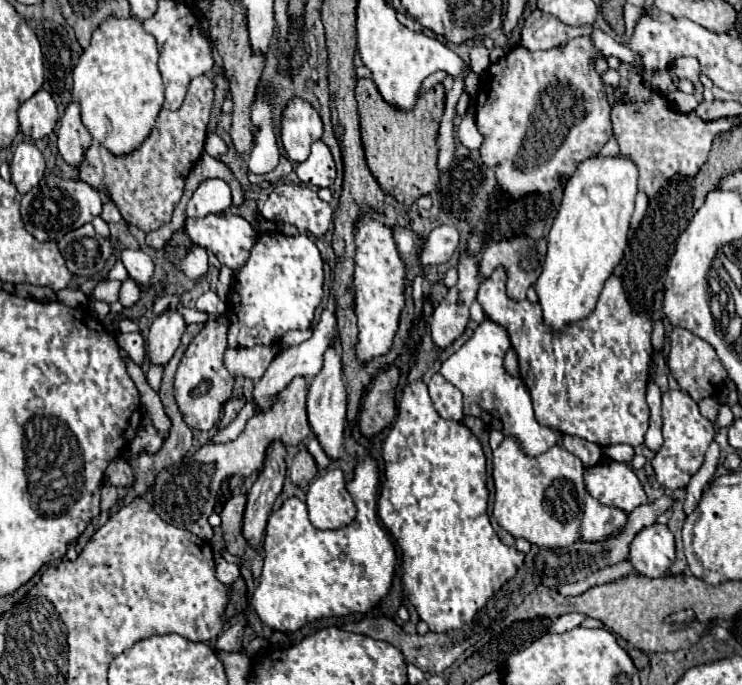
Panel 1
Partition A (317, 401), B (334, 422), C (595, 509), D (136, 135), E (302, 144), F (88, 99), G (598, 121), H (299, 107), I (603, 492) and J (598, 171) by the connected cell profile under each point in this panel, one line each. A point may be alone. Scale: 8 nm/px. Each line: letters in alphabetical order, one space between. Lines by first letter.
A B
C
D F
E H
G
I
J

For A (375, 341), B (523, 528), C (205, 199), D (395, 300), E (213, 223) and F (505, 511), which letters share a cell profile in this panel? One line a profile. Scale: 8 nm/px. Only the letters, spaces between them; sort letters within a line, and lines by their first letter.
A D
B F
C
E

